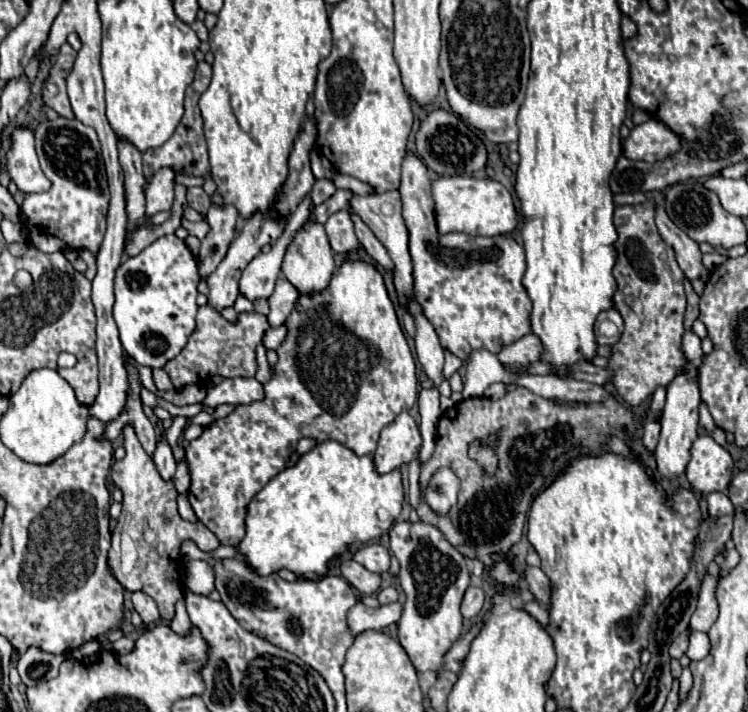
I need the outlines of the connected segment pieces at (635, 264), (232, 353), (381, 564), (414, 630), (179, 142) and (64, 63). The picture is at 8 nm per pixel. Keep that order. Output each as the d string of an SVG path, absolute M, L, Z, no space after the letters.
M654 199L640 205L622 205L614 211L614 227L618 231L618 261L614 267L618 291L614 295L614 307L622 315L626 331L620 343L614 345L608 367L614 371L612 383L616 393L632 407L644 403L656 387L668 387L676 375L684 373L688 363L682 353L682 319L686 311L684 273L676 263L672 247L660 239L654 213Z
M204 305L198 311L196 317L196 329L190 335L186 347L182 353L168 361L164 371L170 375L176 389L182 389L186 385L200 385L210 375L222 375L222 377L254 377L256 373L256 343L262 341L264 333L268 329L268 321L260 313L252 315L238 315L236 323L228 323L222 315L218 315L212 307Z
M364 545L354 553L354 561L364 565L372 573L386 573L390 567L390 553L382 545Z
M410 521L396 523L390 529L390 547L402 565L402 575L398 575L398 579L406 593L404 613L402 613L402 619L398 621L398 641L408 653L416 671L440 673L444 669L444 655L448 653L448 647L452 647L452 643L460 637L460 631L462 631L460 603L462 603L464 591L470 585L470 573L466 567L466 559L442 537L442 533L436 527L420 523L420 521L418 523L410 523Z
M200 61L196 67L196 77L192 81L192 85L186 91L186 111L184 117L180 121L180 125L176 127L174 135L166 141L166 145L156 147L156 149L148 149L142 155L144 161L144 175L150 179L160 167L172 167L176 173L184 173L184 175L206 175L210 171L208 165L208 151L206 151L206 139L202 133L202 117L200 117L200 109L198 109L198 99L200 95L208 89L208 83L212 79L212 67L206 61Z
M64 43L60 47L56 63L50 69L50 77L48 77L48 81L46 81L44 89L42 89L44 103L64 119L74 117L74 113L70 109L68 95L66 95L66 75L72 71L74 59L76 59L76 51L68 43Z

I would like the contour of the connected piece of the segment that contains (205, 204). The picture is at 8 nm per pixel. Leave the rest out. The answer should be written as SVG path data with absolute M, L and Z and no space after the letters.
M188 187L186 197L188 197L188 205L190 205L192 209L196 209L198 213L202 213L202 215L204 215L204 213L208 211L208 207L212 205L210 197L204 193L202 187Z

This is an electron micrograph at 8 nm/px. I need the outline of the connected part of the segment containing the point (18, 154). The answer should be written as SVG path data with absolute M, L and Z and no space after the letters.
M16 127L10 133L6 169L10 181L14 181L16 187L24 193L44 193L50 189L50 181L38 163L38 155L34 147L34 129Z

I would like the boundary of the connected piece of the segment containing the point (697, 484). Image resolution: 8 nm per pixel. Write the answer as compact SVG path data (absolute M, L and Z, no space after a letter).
M700 435L692 449L692 459L686 467L690 487L700 495L726 491L732 479L732 457L710 435Z

